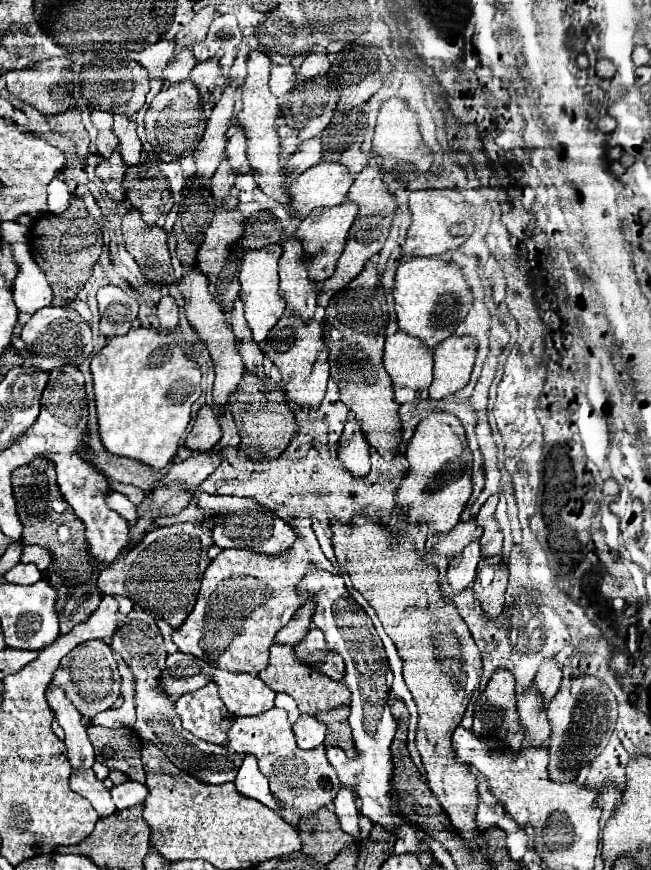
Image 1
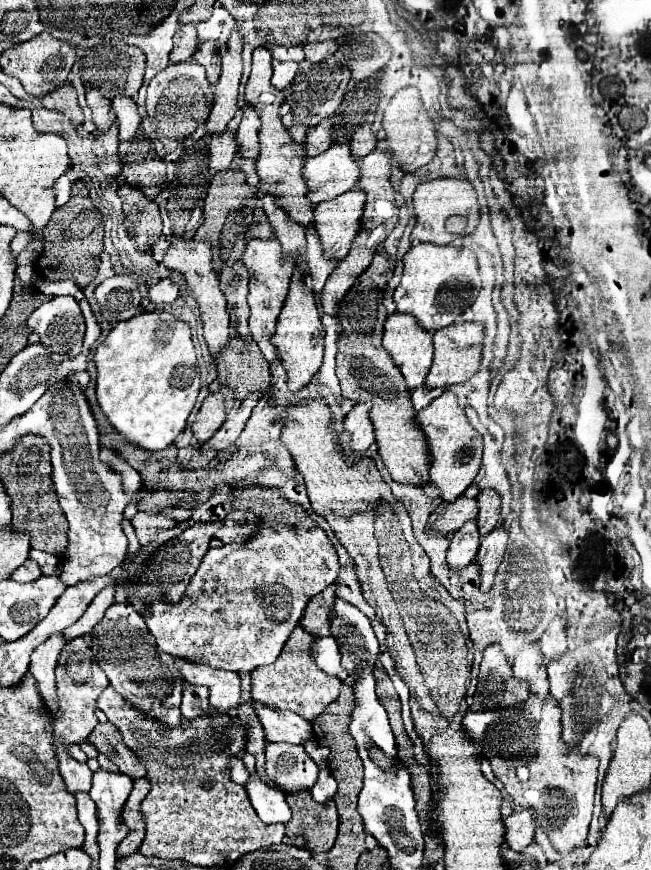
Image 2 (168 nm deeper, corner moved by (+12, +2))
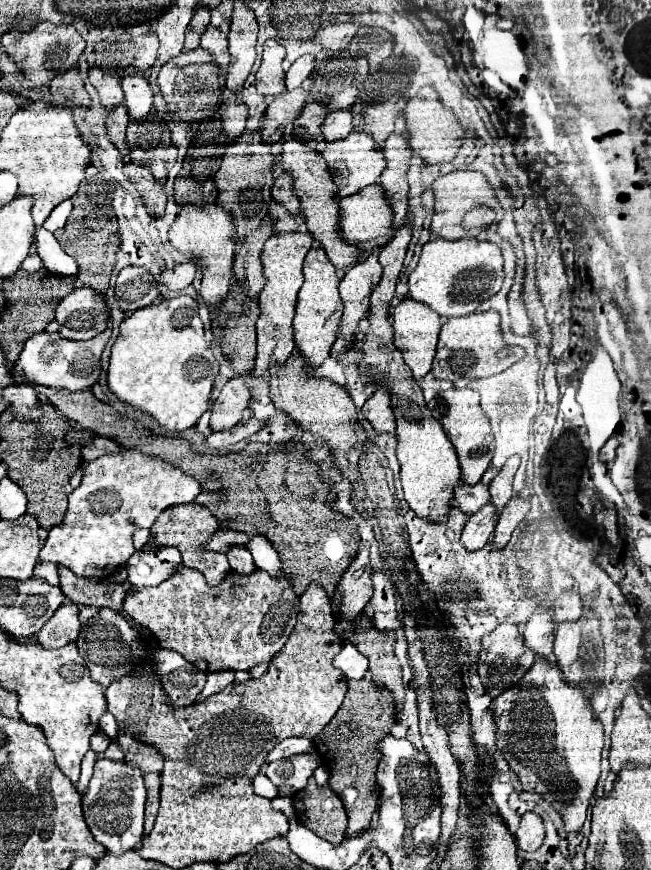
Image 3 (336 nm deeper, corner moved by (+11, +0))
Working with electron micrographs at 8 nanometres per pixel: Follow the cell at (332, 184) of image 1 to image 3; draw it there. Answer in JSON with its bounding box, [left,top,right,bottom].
[321,131,385,197]

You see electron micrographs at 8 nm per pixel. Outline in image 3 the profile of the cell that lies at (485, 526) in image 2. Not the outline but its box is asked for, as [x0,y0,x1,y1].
[489,459,519,513]

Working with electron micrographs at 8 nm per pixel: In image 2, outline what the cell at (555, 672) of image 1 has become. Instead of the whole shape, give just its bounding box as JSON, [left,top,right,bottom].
[540,617,566,659]

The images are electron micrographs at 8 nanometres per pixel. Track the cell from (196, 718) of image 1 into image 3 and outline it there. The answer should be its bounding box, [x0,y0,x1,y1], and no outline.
[197,671,235,701]

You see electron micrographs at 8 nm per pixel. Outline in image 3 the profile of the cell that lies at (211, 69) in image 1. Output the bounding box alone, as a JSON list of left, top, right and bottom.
[201,27,229,69]

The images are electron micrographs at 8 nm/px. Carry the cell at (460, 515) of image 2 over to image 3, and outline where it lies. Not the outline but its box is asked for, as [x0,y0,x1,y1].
[455,483,489,515]

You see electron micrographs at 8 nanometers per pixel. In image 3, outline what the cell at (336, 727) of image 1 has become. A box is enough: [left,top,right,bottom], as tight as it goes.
[315,679,395,837]

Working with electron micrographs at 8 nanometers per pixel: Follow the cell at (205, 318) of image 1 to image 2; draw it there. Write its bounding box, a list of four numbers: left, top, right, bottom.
[164,239,228,357]

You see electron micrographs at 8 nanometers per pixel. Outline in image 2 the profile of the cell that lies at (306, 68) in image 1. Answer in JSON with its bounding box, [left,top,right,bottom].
[303,39,336,63]

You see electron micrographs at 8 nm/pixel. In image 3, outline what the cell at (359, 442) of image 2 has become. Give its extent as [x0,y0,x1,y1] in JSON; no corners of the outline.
[361,389,395,435]

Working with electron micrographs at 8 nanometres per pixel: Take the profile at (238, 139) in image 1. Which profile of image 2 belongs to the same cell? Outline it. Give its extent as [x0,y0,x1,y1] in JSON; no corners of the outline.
[236,107,260,157]

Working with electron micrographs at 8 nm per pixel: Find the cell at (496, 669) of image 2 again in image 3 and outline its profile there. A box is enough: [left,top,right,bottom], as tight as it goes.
[477,621,533,699]

